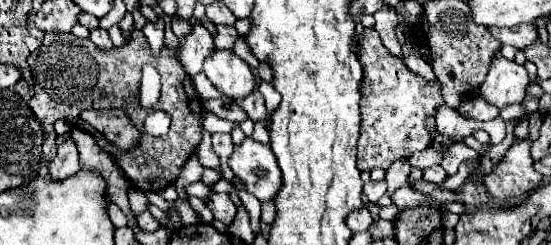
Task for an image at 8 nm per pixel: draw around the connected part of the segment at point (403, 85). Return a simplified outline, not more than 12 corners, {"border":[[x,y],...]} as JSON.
{"border":[[374,29],[354,51],[364,67],[358,169],[388,169],[426,149],[444,105],[390,55]]}

